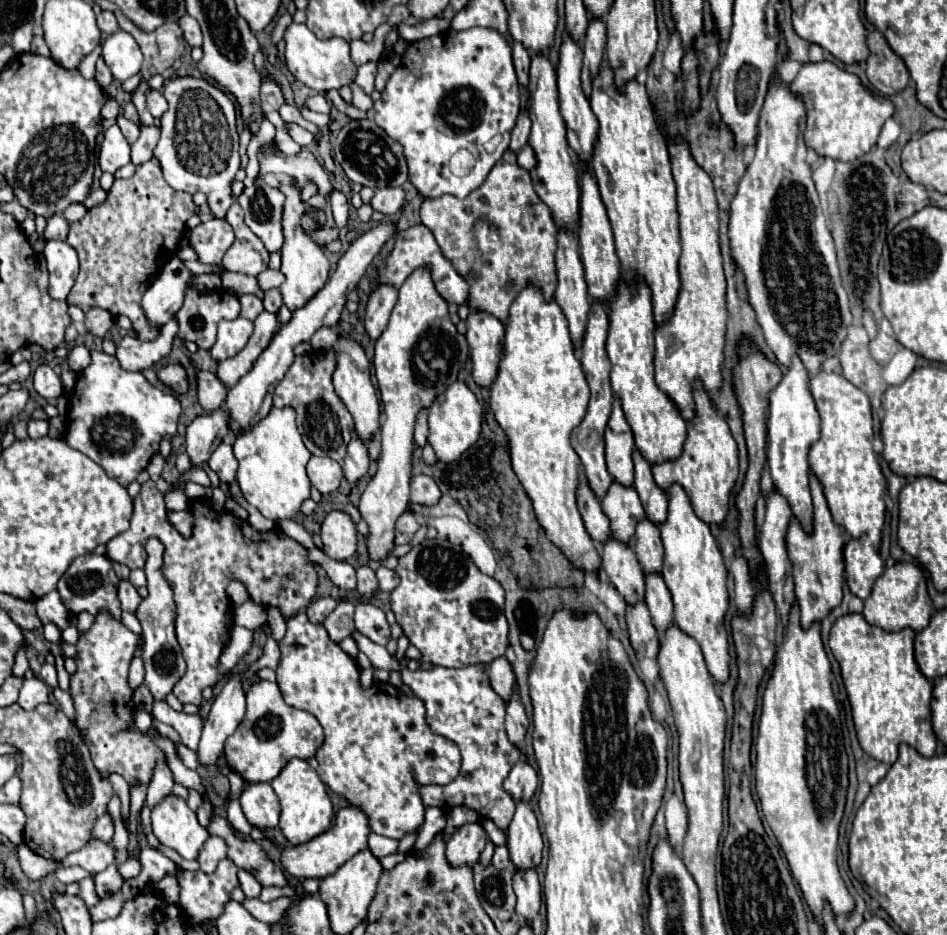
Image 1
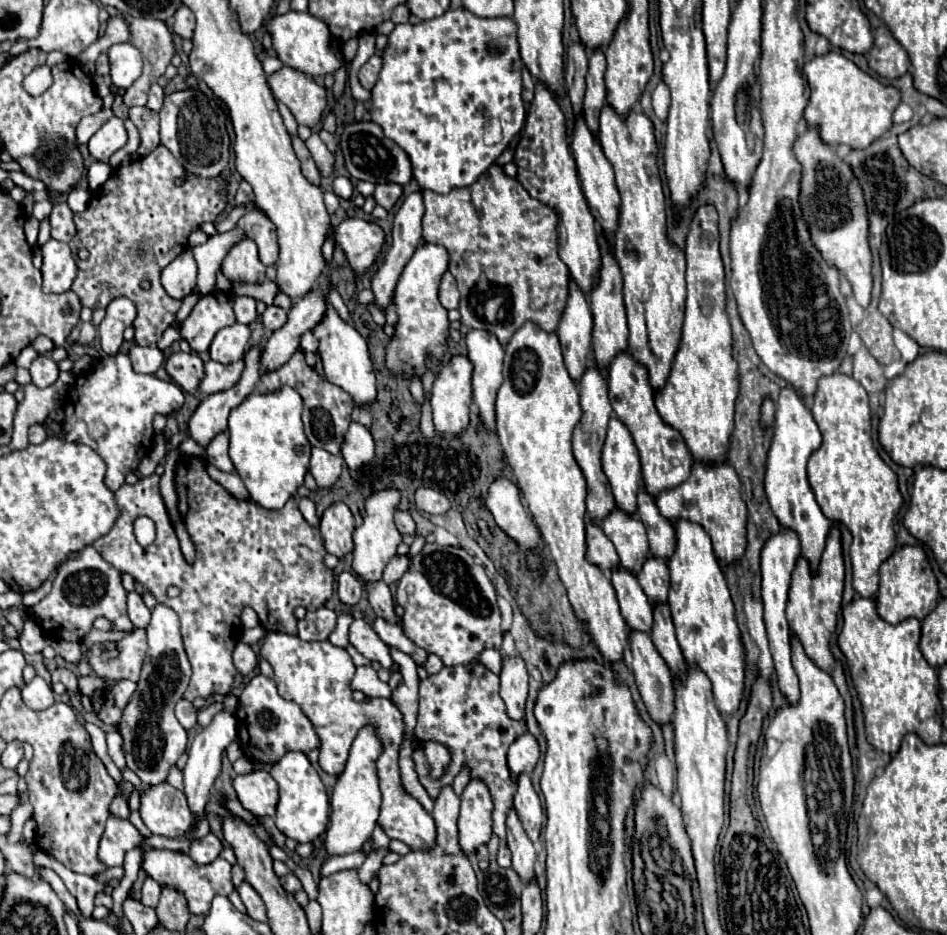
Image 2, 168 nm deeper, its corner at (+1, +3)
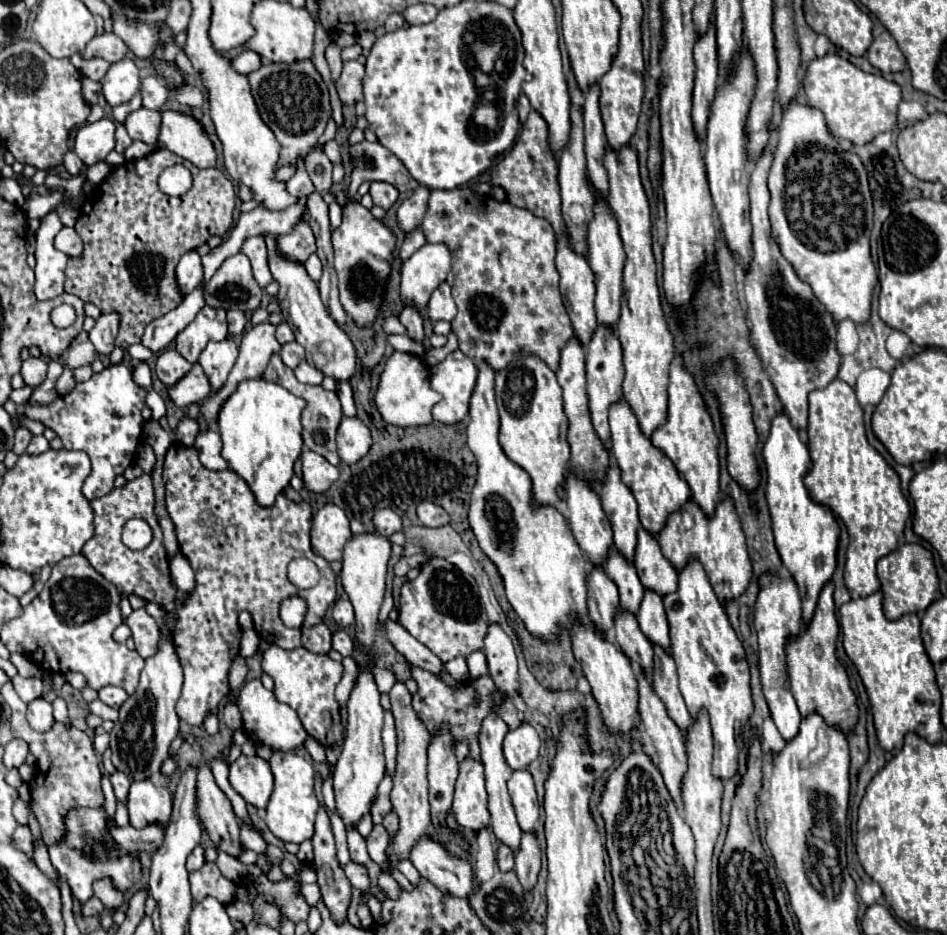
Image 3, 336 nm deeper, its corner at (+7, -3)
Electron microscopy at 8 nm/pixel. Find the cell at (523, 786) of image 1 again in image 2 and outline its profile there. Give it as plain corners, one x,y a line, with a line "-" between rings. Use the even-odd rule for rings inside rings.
523,732
521,736
515,738
515,742
509,746
509,752
507,752
507,764
509,764
509,770
515,772
515,774
531,774
537,760
539,760
539,744
535,740
533,734
529,732

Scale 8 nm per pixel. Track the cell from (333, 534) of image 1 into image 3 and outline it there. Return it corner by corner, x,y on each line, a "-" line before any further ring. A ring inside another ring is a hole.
325,504
313,518
311,546
313,552
327,562
341,560
343,546
351,538
351,528
345,512
335,504

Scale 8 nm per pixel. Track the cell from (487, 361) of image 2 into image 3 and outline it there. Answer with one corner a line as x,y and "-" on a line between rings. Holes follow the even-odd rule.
477,362
477,384
471,396
469,404
469,424
467,424
467,444
471,452
477,458
477,482
471,494
469,504
469,524
475,532
475,538
479,540
481,550
495,562
499,574
505,582
507,600
511,602
517,616
523,620
525,628
533,636
541,636
545,640
555,640
561,628
567,628
571,622
583,618
587,604
587,588
585,588
585,576
589,570
587,560
583,558
573,534
567,528
567,520
549,506
533,506
531,504
531,480
523,468
513,464
503,448
499,446
497,432
499,432
499,416
497,416
497,404
495,404
495,370
485,362

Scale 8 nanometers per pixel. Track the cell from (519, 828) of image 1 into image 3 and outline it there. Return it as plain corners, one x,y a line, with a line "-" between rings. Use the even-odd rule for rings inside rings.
527,770
513,772
511,780
507,782
509,794
513,800
513,808
517,814
517,822
523,832
533,832
539,820
539,802
533,786
533,778

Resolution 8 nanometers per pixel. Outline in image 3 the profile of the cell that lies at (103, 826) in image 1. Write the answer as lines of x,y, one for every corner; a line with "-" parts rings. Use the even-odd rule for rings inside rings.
115,772
115,774
111,774
111,784
113,784
113,790
115,790
115,798
117,798
117,802
125,802
125,798
129,796
131,780
129,780
125,774

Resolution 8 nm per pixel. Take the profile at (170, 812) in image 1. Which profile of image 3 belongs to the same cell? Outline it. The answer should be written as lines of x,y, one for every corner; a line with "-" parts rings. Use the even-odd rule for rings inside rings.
133,782
129,790
127,808
133,828
145,828
149,824
167,826
173,812
173,796
159,782

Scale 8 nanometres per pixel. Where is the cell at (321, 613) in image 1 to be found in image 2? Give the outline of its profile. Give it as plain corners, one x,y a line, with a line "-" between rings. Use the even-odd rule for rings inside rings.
319,608
315,612
307,612
303,620
299,620
299,638
301,640
327,640
335,630
337,616
329,608

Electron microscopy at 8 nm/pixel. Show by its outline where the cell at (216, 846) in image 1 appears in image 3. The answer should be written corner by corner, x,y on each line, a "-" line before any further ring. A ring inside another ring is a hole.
195,846
193,852
191,852
189,858
187,858
187,870
189,870
189,872
199,870
203,864
205,864
205,850
203,850
201,846

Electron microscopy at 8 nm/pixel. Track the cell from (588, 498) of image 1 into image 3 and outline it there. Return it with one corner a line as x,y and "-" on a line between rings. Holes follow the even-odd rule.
593,566
587,576
587,610
593,624
609,632
619,608
619,594
615,582
605,574
603,566

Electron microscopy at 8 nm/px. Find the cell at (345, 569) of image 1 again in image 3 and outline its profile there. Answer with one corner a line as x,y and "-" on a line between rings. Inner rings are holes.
343,596
343,598
339,598
339,600
335,602
335,606
333,606
333,618
335,618
335,622
337,622
339,626
349,626
349,624
355,622
353,606
351,606
351,602
349,602
347,596

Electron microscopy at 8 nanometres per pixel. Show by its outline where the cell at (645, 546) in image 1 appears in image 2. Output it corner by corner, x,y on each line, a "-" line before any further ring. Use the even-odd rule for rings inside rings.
647,558
643,564
643,572
637,576
645,596
651,604
665,604
669,592
669,568
661,558

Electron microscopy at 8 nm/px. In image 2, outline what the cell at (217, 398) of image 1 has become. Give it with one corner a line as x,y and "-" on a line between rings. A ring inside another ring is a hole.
175,352
167,358
165,370
175,384
179,384
185,392
195,394
199,380
203,378
203,360
193,352

